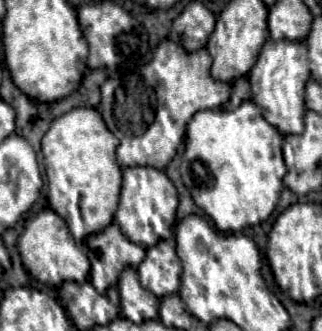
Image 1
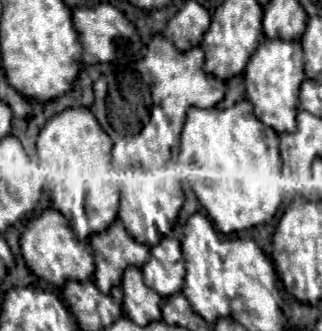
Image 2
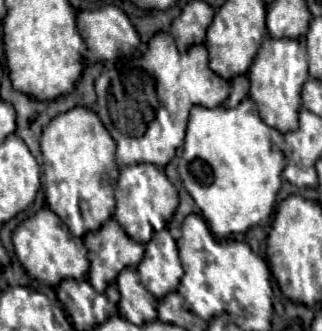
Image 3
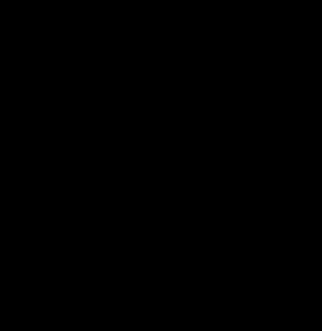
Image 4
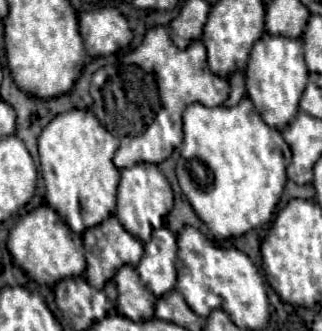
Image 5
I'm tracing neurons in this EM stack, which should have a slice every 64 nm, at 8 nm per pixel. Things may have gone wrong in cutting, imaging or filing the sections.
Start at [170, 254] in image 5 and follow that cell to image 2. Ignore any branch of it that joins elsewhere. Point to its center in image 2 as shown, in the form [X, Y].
[164, 273]

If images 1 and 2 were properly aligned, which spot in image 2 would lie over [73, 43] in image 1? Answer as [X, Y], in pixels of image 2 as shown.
[68, 43]

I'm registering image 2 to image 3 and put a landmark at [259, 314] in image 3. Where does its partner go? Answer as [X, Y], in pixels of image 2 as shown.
[264, 314]

